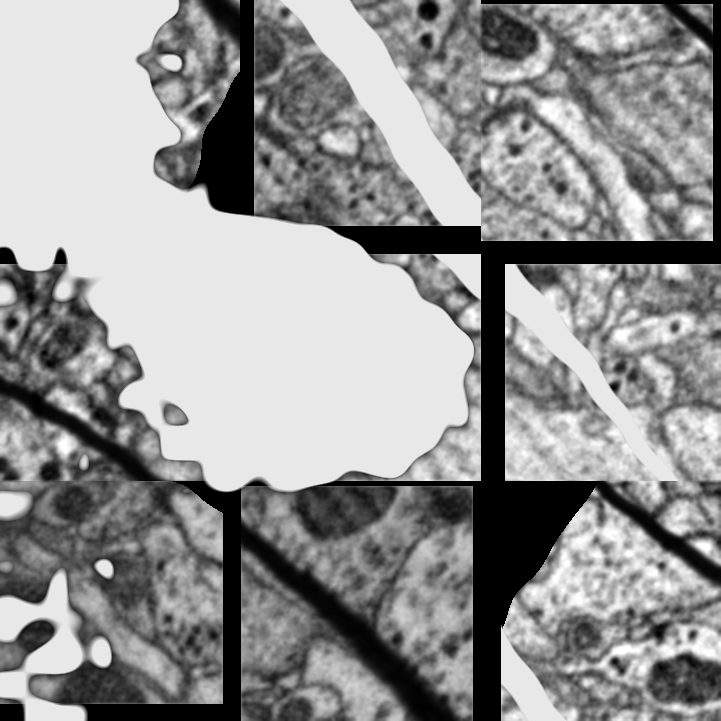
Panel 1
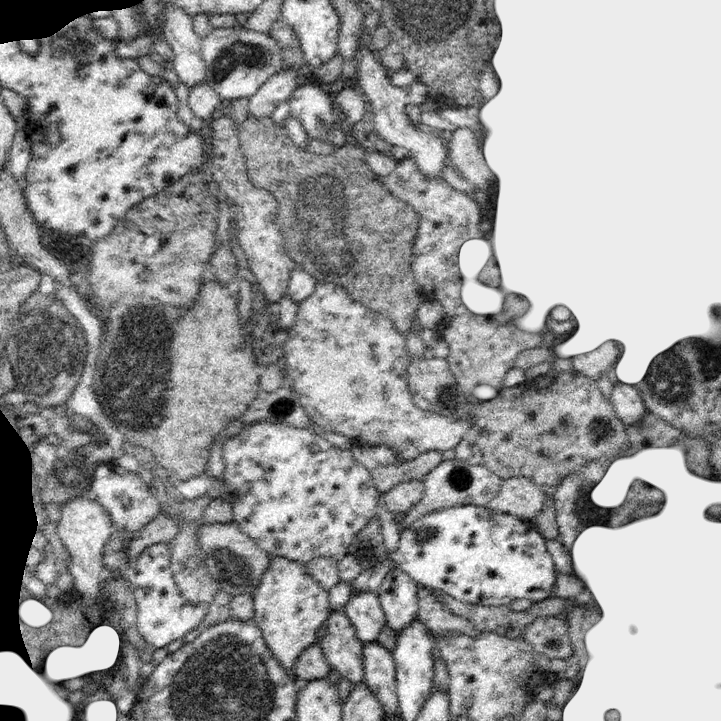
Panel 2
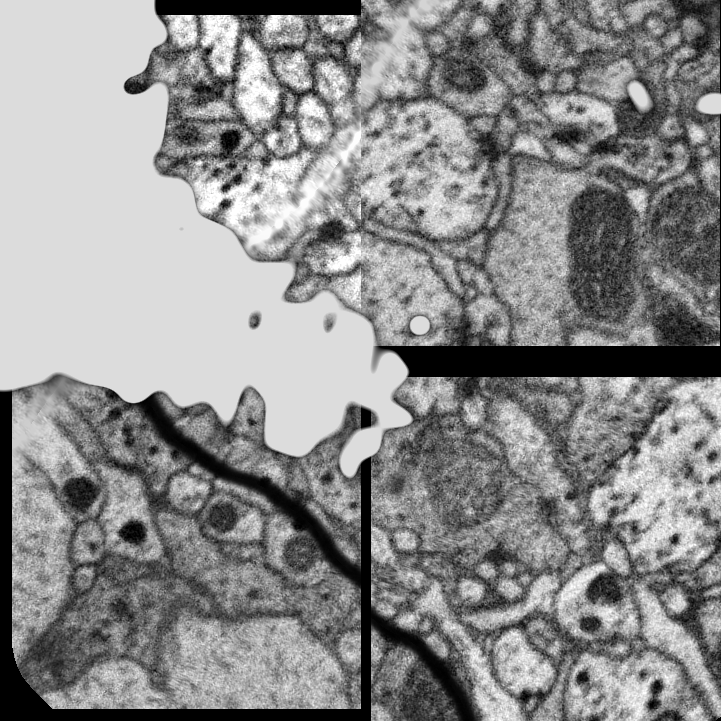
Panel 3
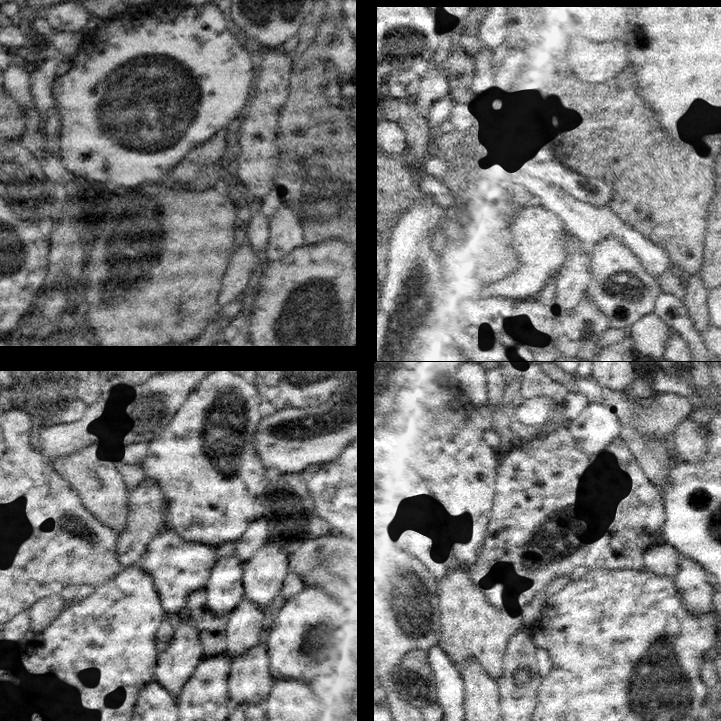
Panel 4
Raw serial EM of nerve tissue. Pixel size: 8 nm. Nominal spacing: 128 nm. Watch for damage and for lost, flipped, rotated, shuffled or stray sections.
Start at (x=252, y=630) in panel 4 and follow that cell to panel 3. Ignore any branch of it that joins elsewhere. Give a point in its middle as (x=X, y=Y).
(x=293, y=68)

